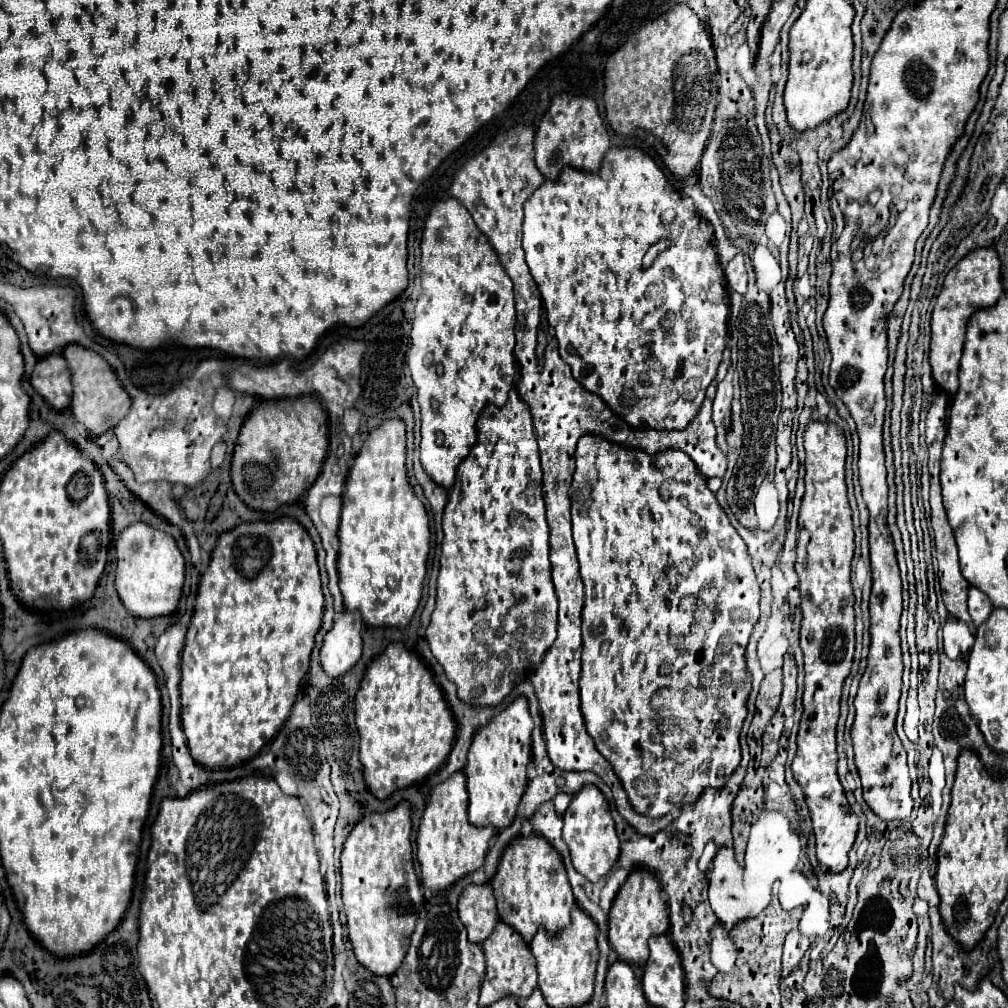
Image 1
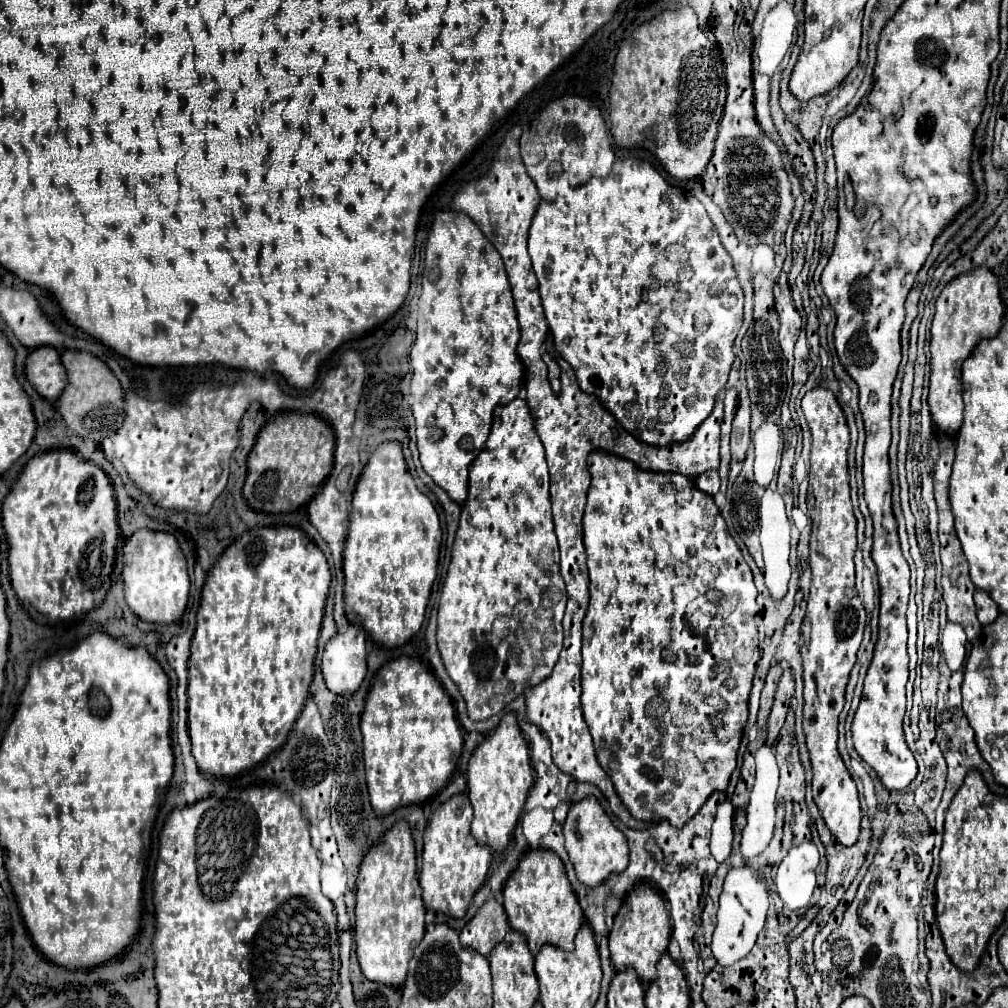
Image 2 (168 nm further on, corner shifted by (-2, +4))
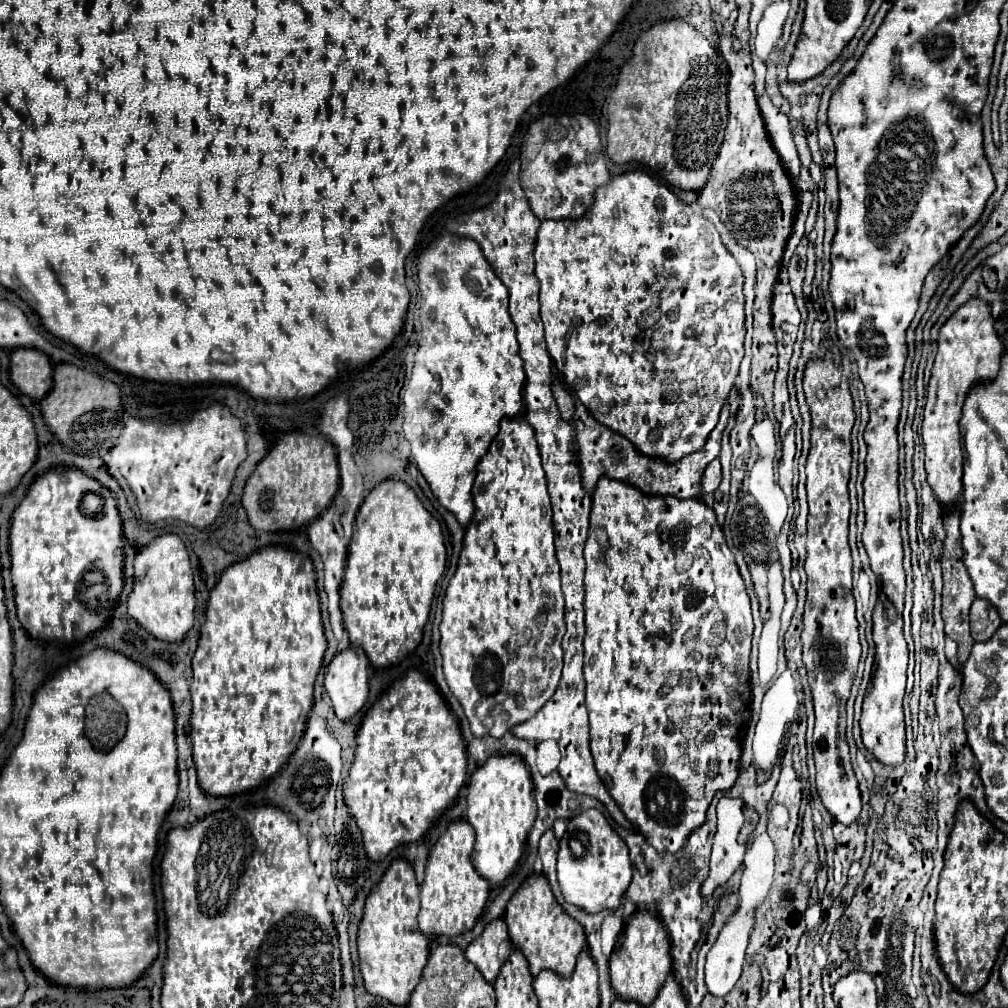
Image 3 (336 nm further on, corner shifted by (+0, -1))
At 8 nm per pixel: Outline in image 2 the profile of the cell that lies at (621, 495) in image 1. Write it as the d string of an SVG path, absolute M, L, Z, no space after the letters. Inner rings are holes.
M592 451L588 455L588 471L592 477L588 501L582 519L582 539L586 547L586 565L590 571L590 605L584 617L582 637L582 711L594 739L596 755L602 769L610 775L616 793L626 809L636 819L644 821L670 821L682 827L692 819L714 791L726 791L730 775L736 769L736 753L740 747L742 731L748 721L748 695L752 677L760 661L758 651L758 591L752 571L742 557L736 541L728 533L726 521L706 493L702 493L692 479L680 473L646 471L608 451Z

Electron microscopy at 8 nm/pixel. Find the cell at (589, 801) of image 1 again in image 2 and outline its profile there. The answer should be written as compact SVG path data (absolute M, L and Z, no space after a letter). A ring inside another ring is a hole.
M586 797L570 805L568 817L564 821L564 839L576 875L584 885L600 885L610 873L620 873L628 865L628 841L614 827L612 819L606 815L596 797Z

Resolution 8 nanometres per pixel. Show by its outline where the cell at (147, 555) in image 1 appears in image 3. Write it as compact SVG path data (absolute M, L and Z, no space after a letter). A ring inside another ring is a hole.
M176 534L158 536L152 544L138 550L134 570L134 590L128 598L130 616L158 640L182 642L188 630L194 626L196 608L192 566L184 542Z

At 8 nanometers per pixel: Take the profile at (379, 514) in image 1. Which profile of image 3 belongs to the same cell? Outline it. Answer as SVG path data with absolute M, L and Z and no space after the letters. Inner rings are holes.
M384 480L362 502L356 516L356 530L350 542L346 574L340 588L340 608L350 646L364 648L374 668L388 668L404 660L422 640L434 588L446 568L446 546L438 520L422 506L414 490L400 480Z

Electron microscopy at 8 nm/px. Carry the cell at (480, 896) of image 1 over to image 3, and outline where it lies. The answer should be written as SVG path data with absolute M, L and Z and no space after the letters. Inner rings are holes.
M502 918L492 920L484 932L466 948L466 958L480 970L486 982L494 982L502 964L510 956L512 944Z

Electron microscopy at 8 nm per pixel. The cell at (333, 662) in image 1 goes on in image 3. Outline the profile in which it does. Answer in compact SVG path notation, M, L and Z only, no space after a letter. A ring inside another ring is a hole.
M348 648L334 656L326 670L324 688L340 720L350 720L368 700L368 656Z

